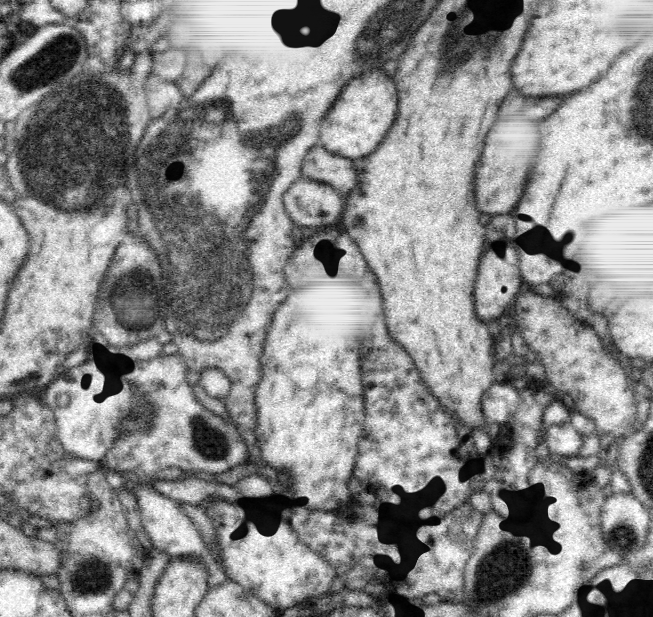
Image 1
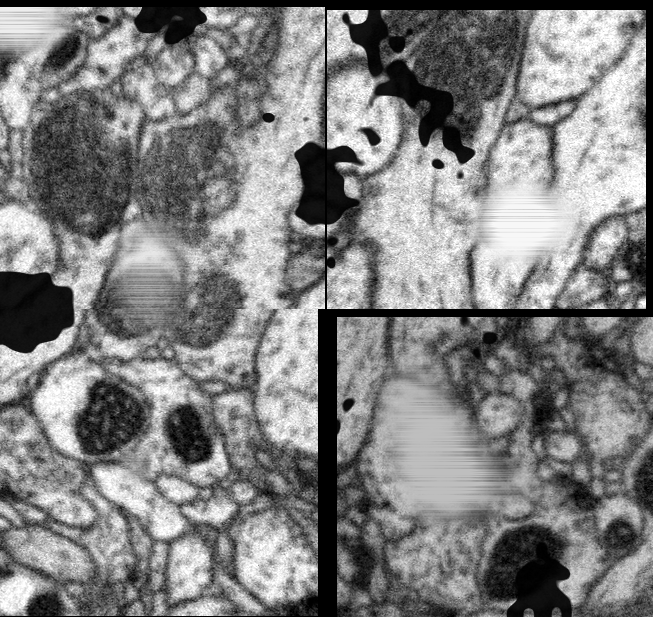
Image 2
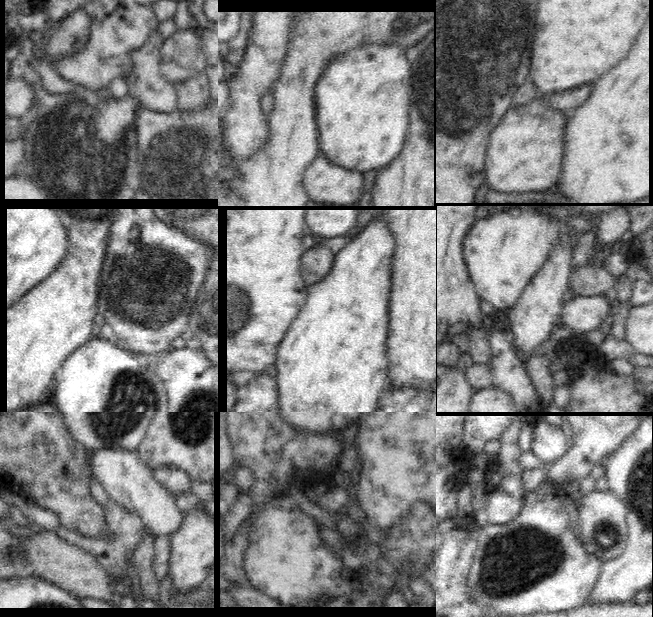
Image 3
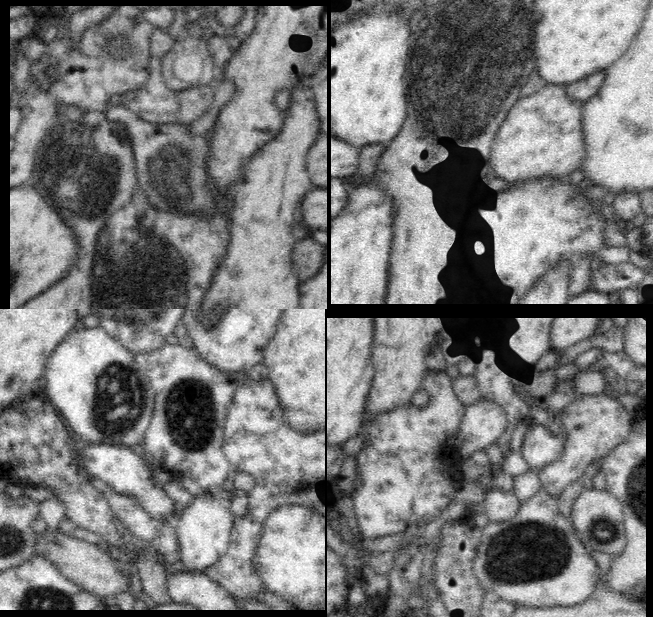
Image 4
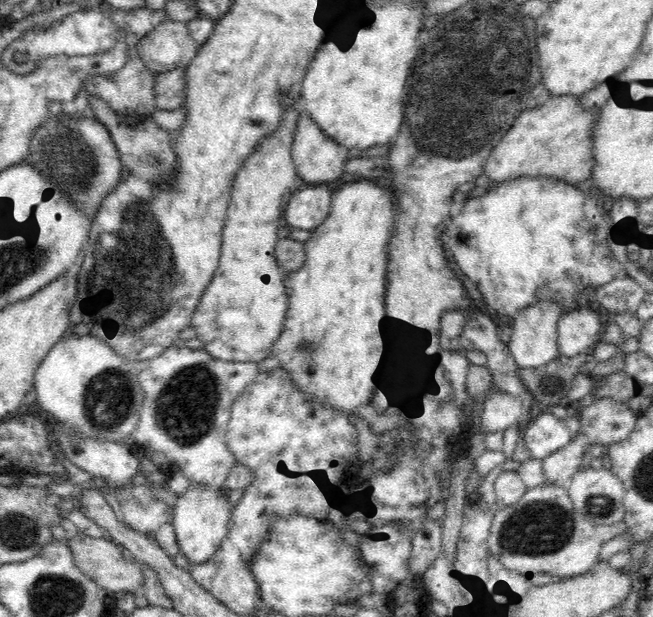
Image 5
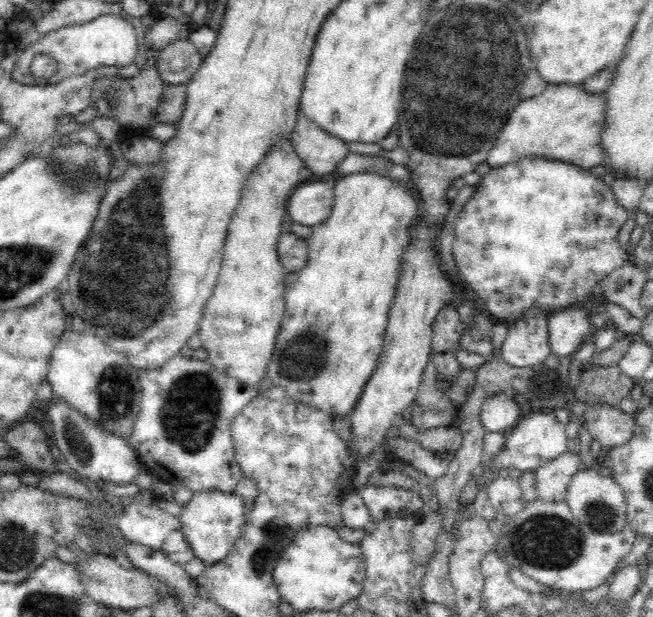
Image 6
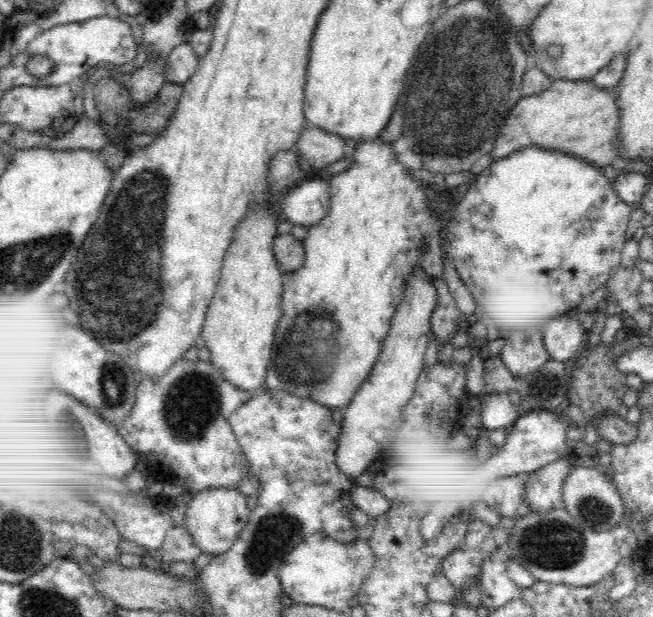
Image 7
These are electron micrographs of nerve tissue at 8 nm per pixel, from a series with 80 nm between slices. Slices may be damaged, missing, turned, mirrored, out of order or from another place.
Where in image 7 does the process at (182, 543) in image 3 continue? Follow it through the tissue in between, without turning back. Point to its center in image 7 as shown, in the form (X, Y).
(215, 517)

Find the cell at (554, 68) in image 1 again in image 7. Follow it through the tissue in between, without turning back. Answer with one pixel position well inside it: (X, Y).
(591, 20)

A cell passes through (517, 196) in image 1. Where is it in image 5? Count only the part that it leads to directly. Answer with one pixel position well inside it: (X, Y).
(556, 139)

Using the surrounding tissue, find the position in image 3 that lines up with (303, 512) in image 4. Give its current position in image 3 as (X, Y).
(300, 514)

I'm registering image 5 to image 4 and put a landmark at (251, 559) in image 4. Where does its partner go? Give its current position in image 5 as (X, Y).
(239, 564)

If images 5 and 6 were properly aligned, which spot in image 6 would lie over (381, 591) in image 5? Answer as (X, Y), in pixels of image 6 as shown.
(377, 591)

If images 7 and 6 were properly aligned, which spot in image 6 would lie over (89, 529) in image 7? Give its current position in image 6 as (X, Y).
(89, 529)

